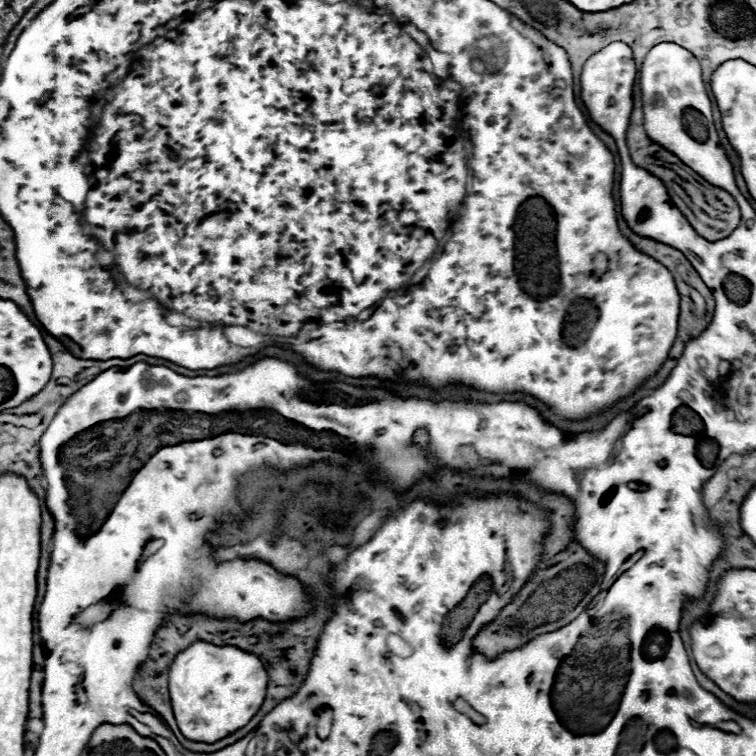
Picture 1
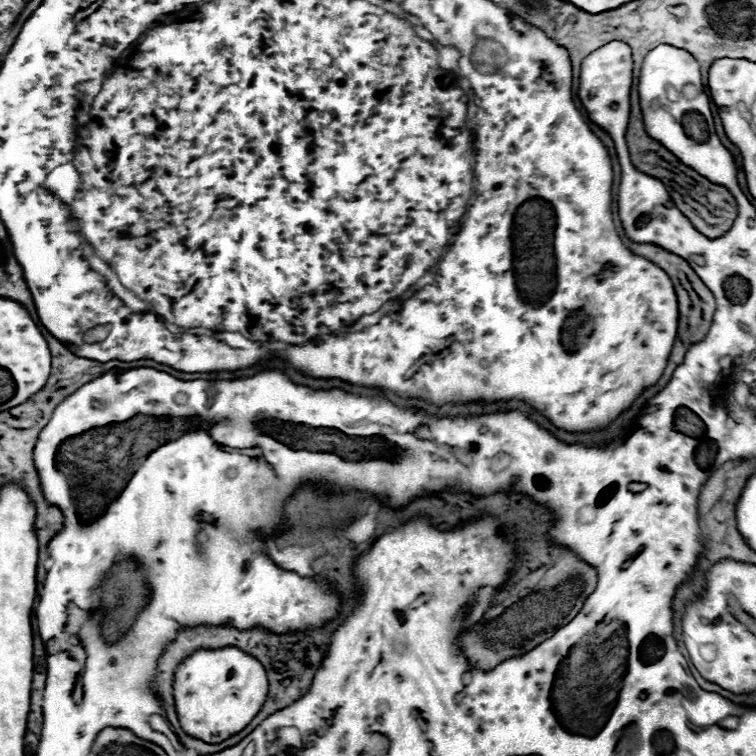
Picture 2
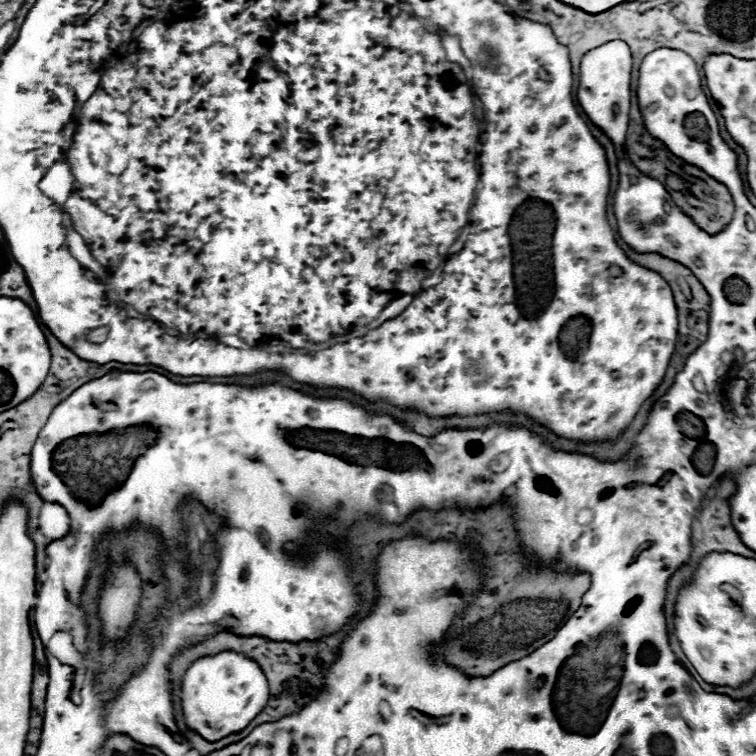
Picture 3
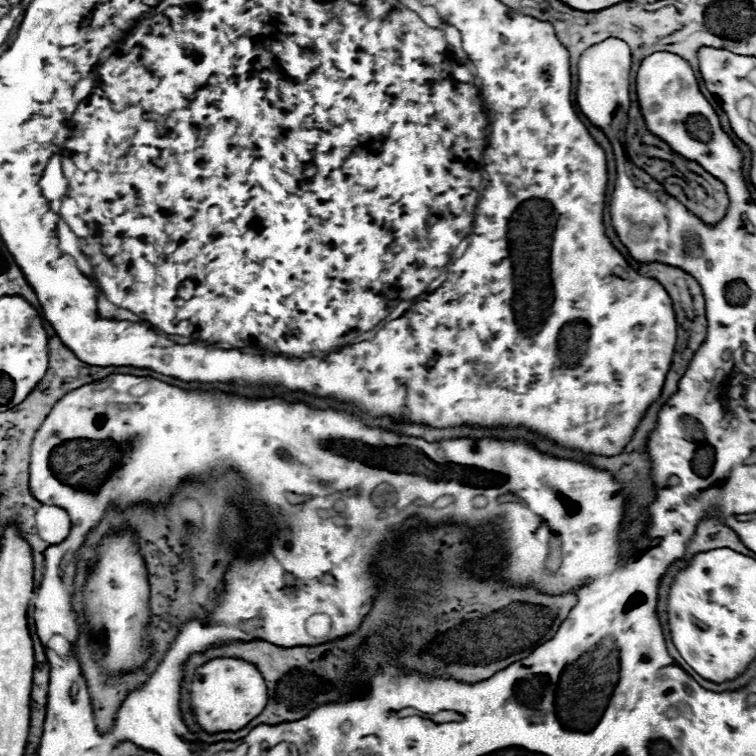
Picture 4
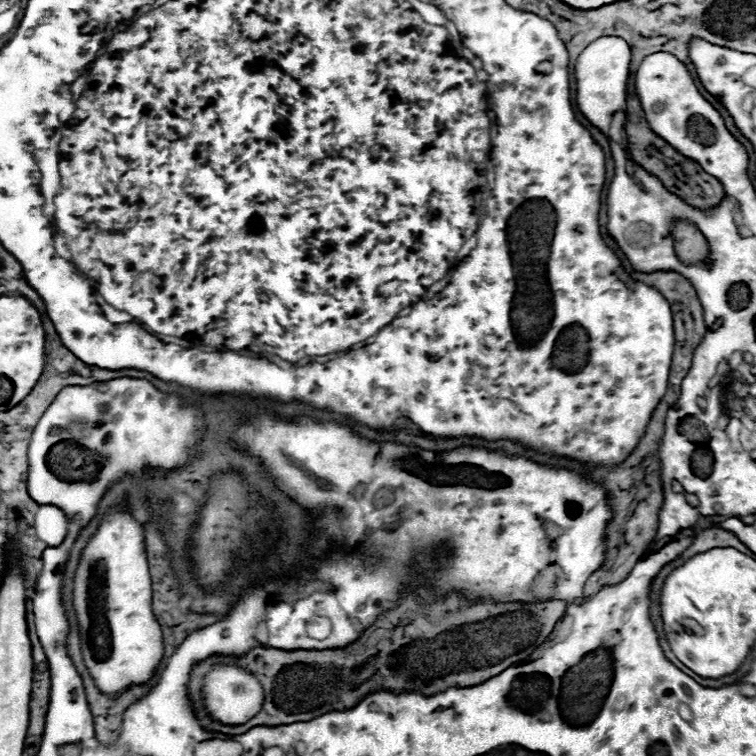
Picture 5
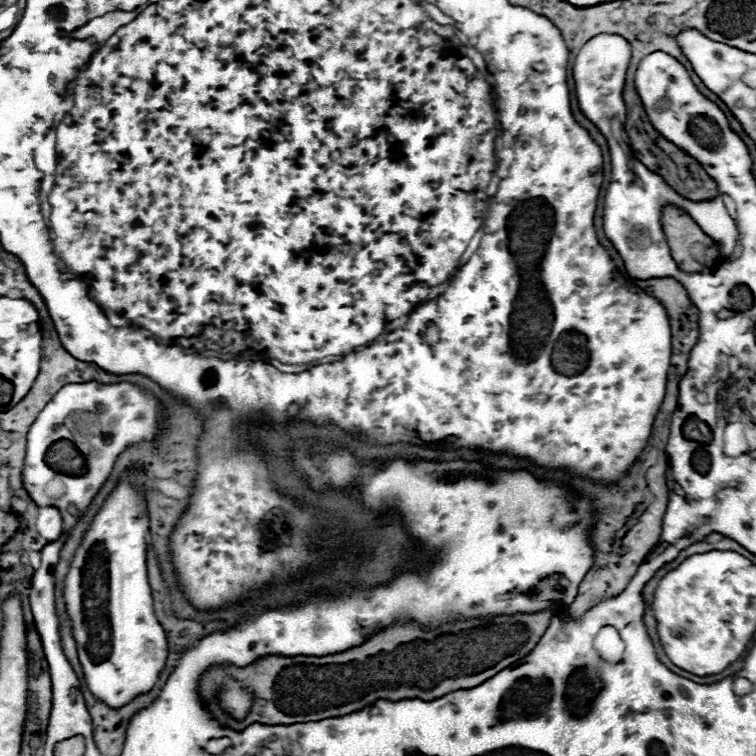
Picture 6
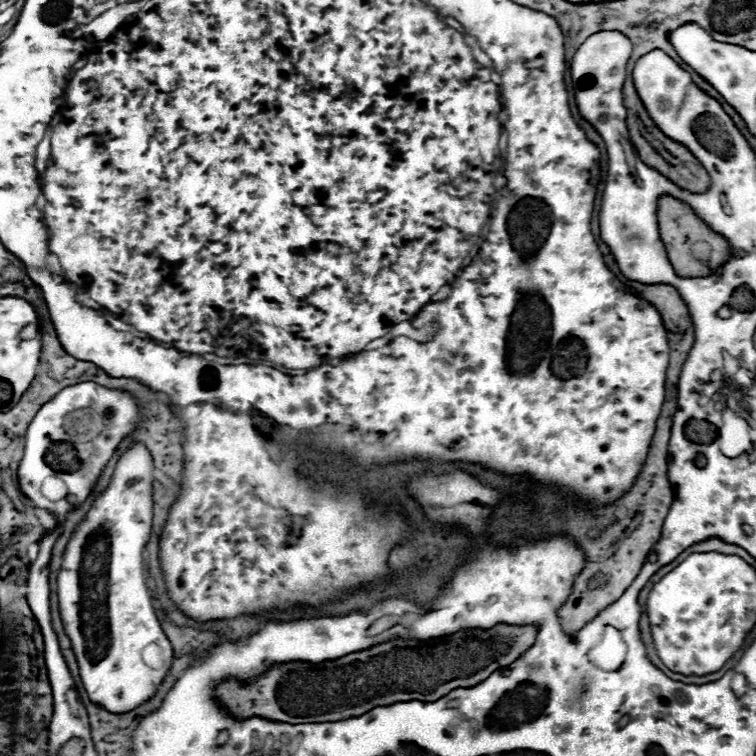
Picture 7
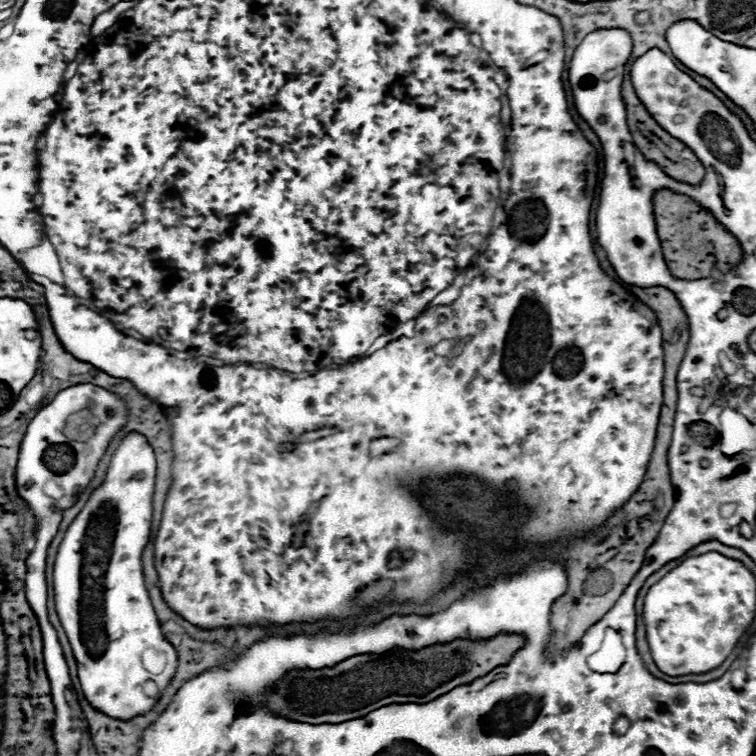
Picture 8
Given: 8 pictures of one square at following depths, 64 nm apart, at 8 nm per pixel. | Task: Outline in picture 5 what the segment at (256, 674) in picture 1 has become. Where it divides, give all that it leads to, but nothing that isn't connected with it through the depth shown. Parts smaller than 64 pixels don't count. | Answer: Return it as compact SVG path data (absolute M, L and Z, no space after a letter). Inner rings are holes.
M216 666L204 680L204 704L210 718L224 724L244 724L250 716L258 714L258 708L262 708L262 688L254 676L244 674L236 666Z

